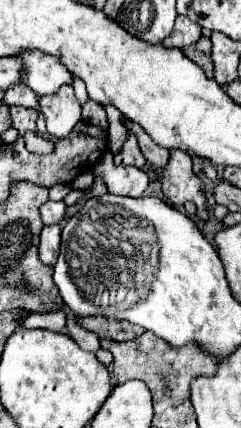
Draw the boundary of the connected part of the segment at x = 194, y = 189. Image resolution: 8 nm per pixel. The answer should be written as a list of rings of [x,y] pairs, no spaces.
[[[171,149],[171,157],[163,167],[151,167],[155,177],[161,181],[163,195],[171,203],[185,203],[193,201],[197,205],[197,215],[207,219],[205,211],[205,195],[201,189],[199,177],[191,169],[191,157],[187,151]]]

